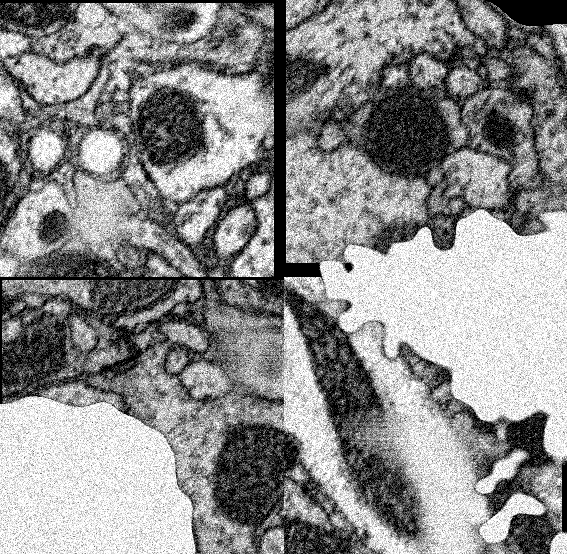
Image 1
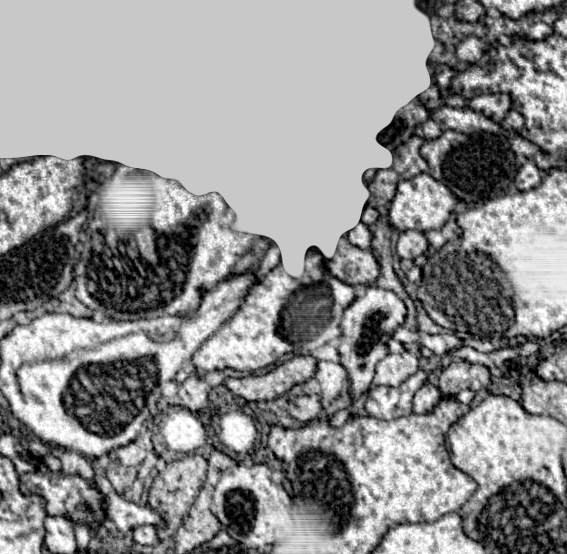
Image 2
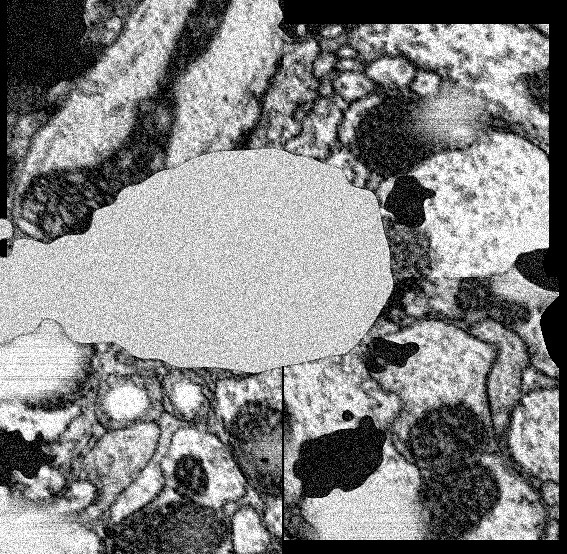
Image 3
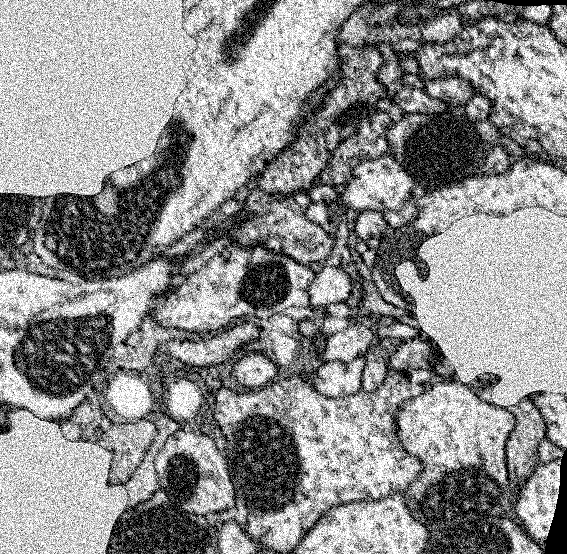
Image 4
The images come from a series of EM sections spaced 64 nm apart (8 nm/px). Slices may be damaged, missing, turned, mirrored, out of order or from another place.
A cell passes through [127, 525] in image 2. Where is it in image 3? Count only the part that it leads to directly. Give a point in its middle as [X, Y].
[43, 483]

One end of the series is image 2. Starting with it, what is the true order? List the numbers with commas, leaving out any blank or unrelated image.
2, 4, 3, 1

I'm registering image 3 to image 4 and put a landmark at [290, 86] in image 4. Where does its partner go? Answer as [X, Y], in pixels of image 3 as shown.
[259, 57]

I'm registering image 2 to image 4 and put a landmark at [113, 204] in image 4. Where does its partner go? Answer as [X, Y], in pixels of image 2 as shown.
[152, 241]

